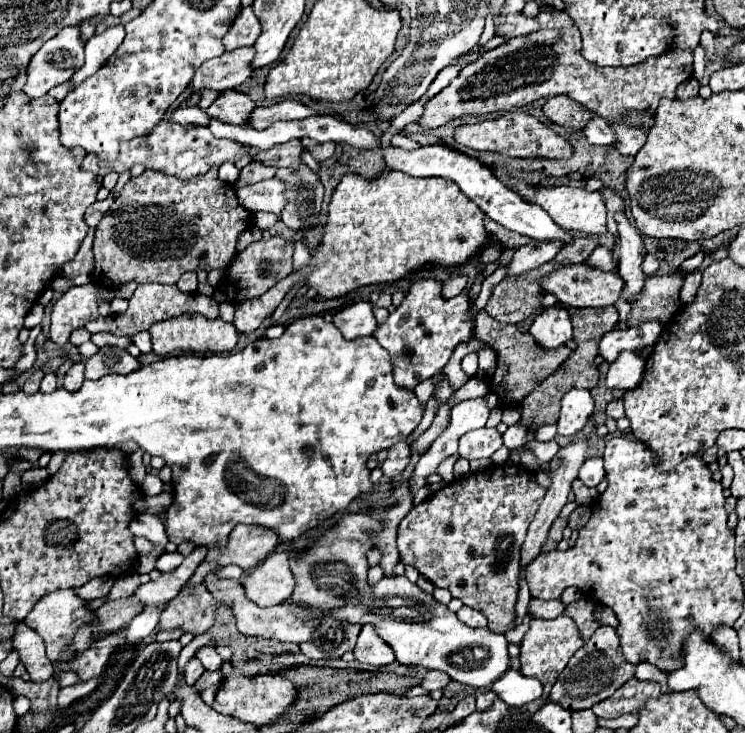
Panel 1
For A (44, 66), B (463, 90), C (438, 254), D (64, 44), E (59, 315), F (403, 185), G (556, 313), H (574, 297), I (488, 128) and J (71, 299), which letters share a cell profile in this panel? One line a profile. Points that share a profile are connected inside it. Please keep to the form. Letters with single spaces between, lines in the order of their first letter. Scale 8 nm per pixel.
A D
B
C F
E J
G
H
I

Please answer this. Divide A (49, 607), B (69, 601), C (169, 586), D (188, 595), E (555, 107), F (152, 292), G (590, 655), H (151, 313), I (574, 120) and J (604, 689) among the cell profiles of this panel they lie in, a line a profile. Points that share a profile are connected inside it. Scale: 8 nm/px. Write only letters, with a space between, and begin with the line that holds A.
A B
C
D
E I
F H
G J

